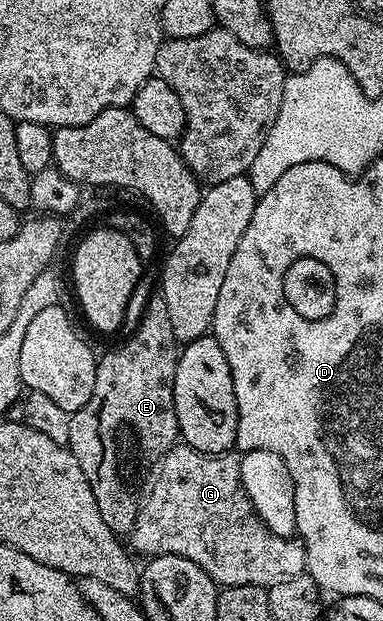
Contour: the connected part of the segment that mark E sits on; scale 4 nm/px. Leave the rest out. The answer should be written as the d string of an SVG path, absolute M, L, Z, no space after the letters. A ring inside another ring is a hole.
M153 294L140 314L136 331L121 346L99 355L94 392L90 392L90 400L86 400L86 404L70 420L67 447L72 451L74 460L78 460L86 480L90 480L90 492L94 492L94 501L98 504L98 512L102 512L102 520L106 520L106 528L110 528L118 536L131 535L136 523L141 500L138 493L141 489L140 477L144 473L145 477L169 448L177 445L180 438L178 416L174 412L174 372L178 368L182 346L174 336L163 294Z

